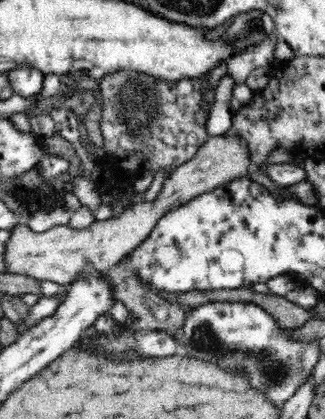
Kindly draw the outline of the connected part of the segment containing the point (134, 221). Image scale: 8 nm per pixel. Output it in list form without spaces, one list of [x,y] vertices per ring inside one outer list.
[[[240,135],[208,137],[188,162],[174,168],[153,200],[134,202],[118,216],[105,214],[84,228],[55,225],[43,232],[34,232],[28,225],[16,224],[4,248],[5,270],[68,287],[78,276],[89,271],[95,274],[105,273],[135,250],[168,210],[176,209],[200,194],[212,192],[225,182],[246,177],[246,173],[252,168],[251,157],[252,152]]]

